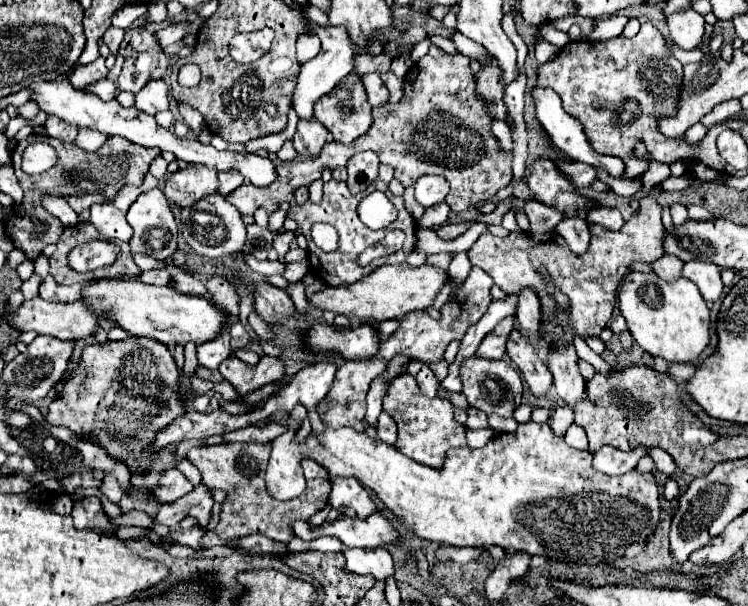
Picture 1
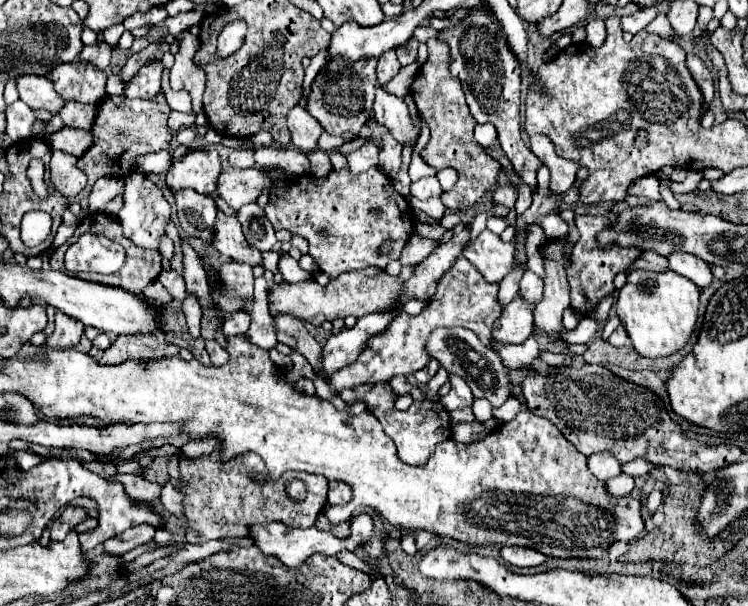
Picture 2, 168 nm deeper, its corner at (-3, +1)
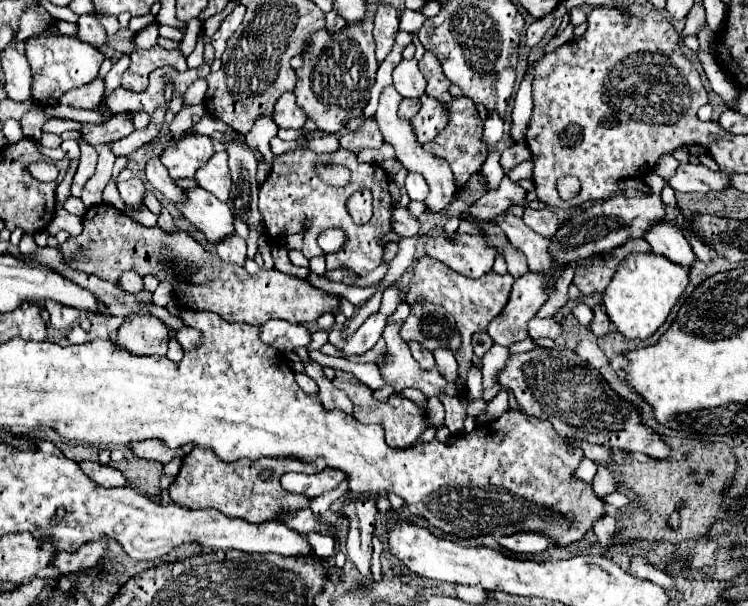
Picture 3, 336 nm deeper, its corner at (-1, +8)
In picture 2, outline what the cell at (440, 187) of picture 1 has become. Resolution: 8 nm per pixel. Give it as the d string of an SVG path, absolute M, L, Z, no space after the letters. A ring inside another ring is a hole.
M424 177L424 179L418 179L416 183L412 183L412 195L418 199L428 199L428 197L434 197L440 193L442 193L442 189L440 189L440 183L436 177Z

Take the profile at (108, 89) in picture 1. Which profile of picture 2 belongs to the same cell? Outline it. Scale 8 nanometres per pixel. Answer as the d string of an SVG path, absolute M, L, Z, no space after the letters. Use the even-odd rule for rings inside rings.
M60 63L46 79L54 83L54 89L64 101L100 103L106 97L106 73L92 63Z

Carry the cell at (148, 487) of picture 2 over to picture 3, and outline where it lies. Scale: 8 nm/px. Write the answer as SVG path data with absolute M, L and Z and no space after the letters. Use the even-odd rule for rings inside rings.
M80 462L80 468L92 478L96 480L100 486L104 488L116 488L116 486L126 486L126 476L112 468L112 466L104 466L100 462Z

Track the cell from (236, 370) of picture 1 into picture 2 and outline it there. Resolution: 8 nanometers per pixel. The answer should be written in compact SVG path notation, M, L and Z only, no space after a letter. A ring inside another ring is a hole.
M208 339L208 341L206 341L206 351L208 351L210 361L212 361L214 365L224 365L224 363L228 363L228 355L226 355L226 351L220 347L218 341Z

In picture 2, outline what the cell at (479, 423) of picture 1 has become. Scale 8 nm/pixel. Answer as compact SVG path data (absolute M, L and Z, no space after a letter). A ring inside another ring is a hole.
M450 373L450 393L446 397L440 397L440 403L446 407L446 411L454 411L454 409L464 409L472 405L472 395L470 389L466 387L466 381L454 373Z

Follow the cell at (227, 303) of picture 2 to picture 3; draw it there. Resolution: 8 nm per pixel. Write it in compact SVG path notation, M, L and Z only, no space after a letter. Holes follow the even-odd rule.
M236 234L216 244L216 250L222 260L228 260L232 264L246 264L246 242Z

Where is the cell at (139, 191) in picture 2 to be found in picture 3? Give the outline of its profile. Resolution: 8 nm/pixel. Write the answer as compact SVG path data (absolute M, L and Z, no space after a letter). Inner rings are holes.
M130 178L128 182L118 182L118 190L120 190L120 196L122 196L122 200L126 202L128 208L144 204L146 186L140 178Z

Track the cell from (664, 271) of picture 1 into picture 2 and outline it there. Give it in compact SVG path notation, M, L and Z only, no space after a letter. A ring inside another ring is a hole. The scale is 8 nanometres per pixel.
M642 251L640 257L632 263L630 269L644 269L644 271L666 271L668 263L662 255L658 255L656 251Z

